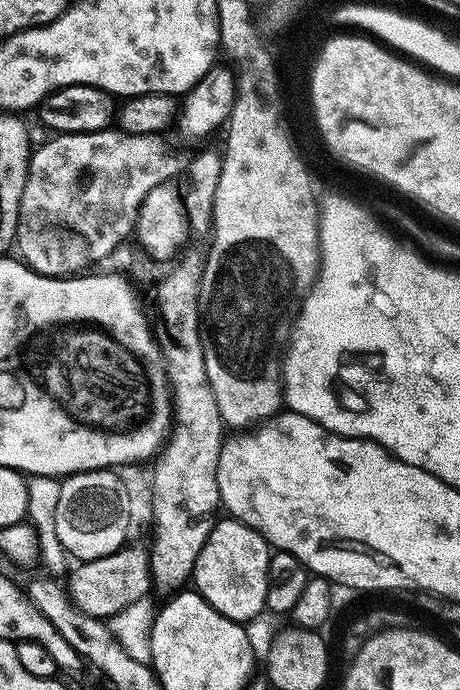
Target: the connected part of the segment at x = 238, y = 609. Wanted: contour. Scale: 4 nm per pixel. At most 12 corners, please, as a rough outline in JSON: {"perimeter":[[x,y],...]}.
{"perimeter":[[217,519],[191,583],[231,620],[265,611],[268,541]]}

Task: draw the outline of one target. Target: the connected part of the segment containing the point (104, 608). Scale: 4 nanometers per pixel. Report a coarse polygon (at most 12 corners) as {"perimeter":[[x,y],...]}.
{"perimeter":[[125,543],[71,569],[66,591],[107,621],[149,595],[150,552]]}

